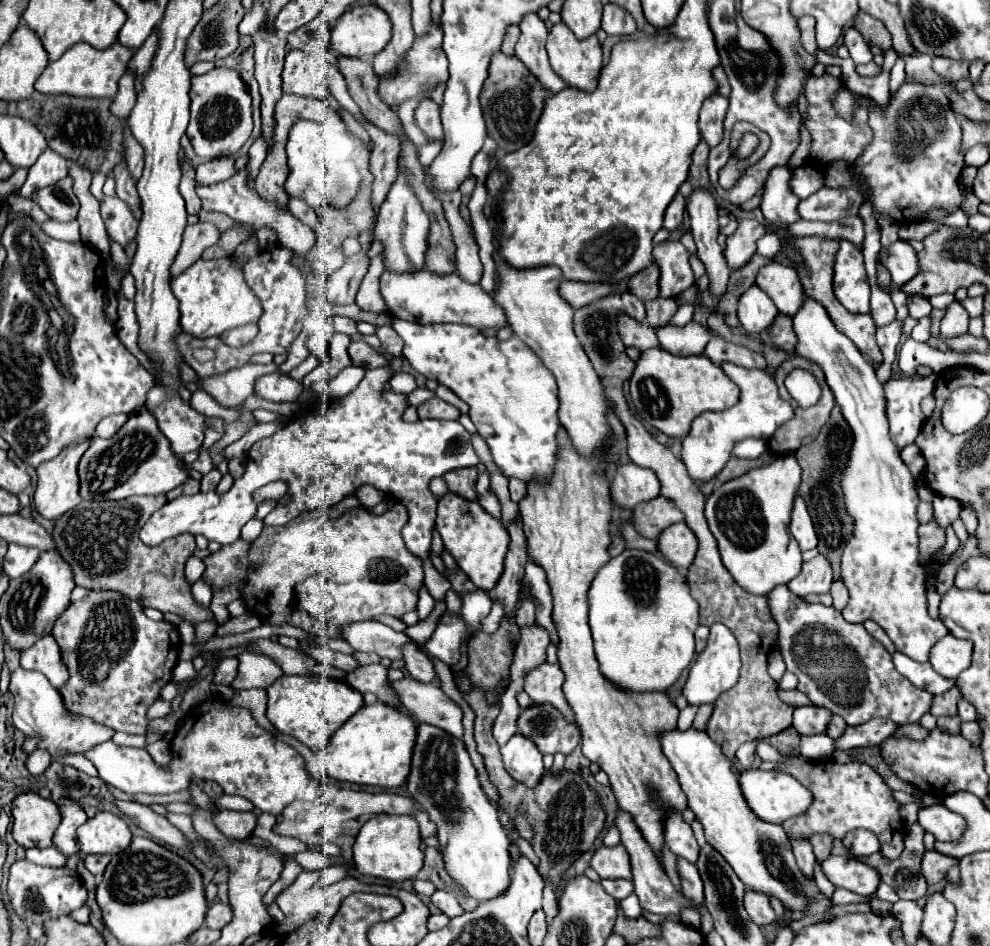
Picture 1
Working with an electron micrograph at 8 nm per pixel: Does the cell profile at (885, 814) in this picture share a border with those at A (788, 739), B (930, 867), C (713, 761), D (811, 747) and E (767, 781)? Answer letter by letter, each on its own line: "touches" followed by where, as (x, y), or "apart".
A: touches (778, 750)
B: apart
C: touches (784, 830)
D: touches (814, 758)
E: touches (804, 787)

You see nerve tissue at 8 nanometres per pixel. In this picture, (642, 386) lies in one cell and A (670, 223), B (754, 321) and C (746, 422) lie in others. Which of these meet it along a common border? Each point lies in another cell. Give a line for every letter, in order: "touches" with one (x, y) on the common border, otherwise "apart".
A: apart
B: apart
C: touches (718, 410)

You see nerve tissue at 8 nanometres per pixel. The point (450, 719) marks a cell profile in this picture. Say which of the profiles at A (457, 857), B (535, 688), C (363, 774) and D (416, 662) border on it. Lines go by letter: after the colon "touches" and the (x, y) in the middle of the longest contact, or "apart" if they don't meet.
A: touches (440, 729)
B: apart
C: touches (412, 716)
D: touches (422, 680)

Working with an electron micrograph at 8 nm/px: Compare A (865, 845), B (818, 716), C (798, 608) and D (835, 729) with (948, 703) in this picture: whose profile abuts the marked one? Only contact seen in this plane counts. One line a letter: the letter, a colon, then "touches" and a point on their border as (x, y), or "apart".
A: apart
B: apart
C: touches (931, 703)
D: apart

